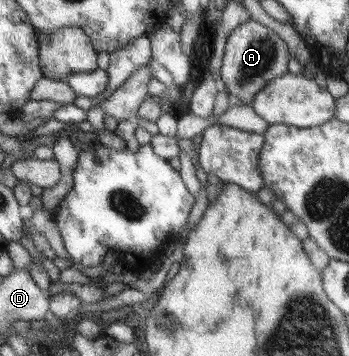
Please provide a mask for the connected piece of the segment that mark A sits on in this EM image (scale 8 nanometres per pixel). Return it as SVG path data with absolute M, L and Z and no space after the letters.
M252 19L243 23L240 27L236 27L236 29L233 29L227 34L227 42L225 44L222 65L218 67L220 78L226 86L227 93L232 95L234 99L238 99L237 104L251 103L255 98L255 95L272 79L289 72L287 63L293 55L292 51L278 33L269 27L266 27L264 24L258 23Z

